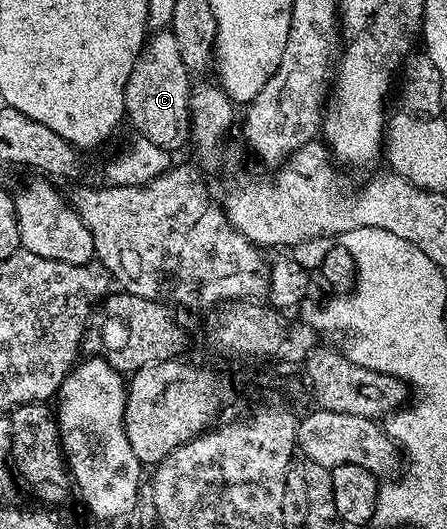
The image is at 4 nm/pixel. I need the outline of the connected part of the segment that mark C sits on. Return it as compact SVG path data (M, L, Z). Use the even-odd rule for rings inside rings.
M166 28L150 33L145 48L137 56L135 68L125 85L125 109L128 121L133 121L135 131L153 144L170 152L176 152L184 142L190 141L189 91L191 71L179 56L179 43L172 30Z

